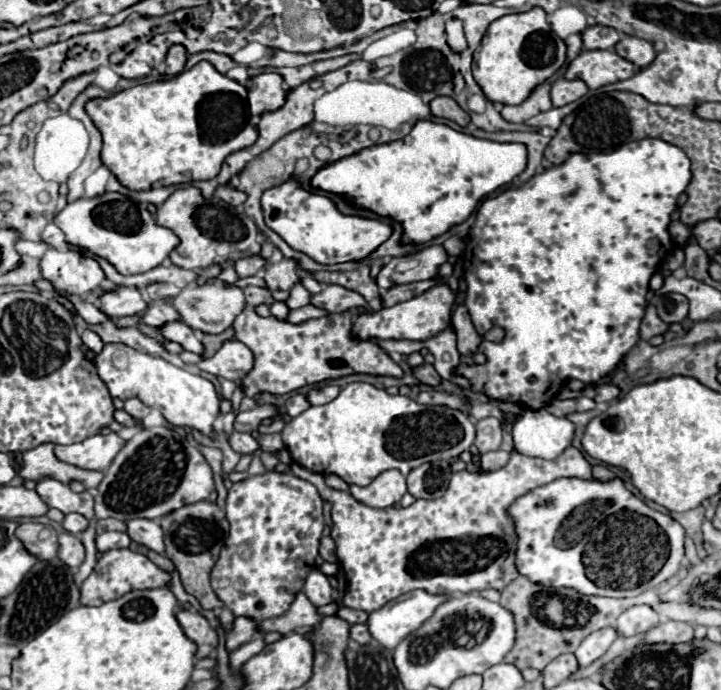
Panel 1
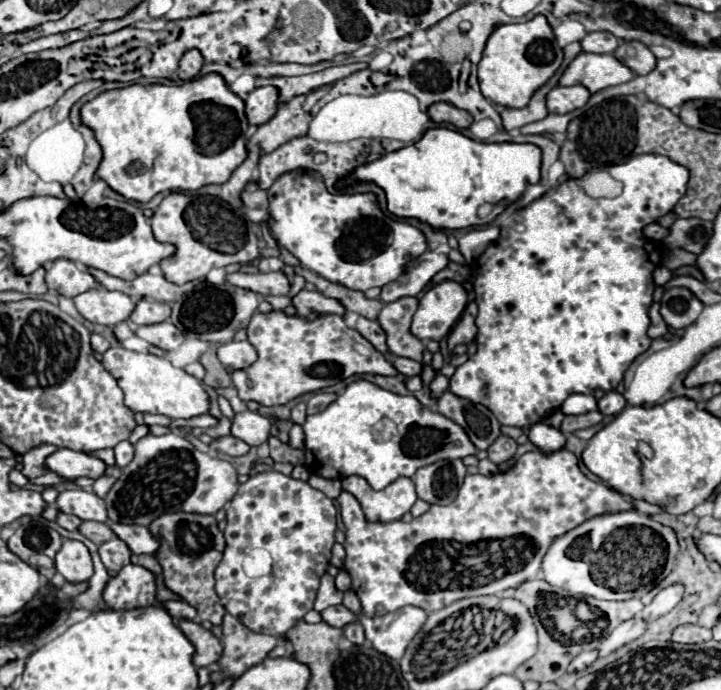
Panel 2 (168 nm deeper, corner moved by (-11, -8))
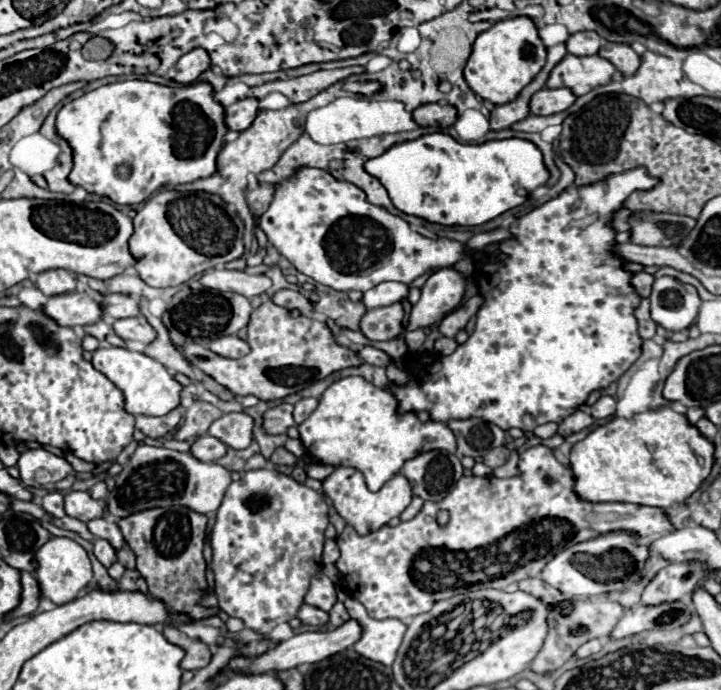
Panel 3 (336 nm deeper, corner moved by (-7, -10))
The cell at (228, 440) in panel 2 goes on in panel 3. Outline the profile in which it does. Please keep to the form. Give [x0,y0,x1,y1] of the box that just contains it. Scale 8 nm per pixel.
[190,435,228,461]

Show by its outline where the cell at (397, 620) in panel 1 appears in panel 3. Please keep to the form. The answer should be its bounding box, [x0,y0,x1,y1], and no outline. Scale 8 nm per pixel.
[344,597,406,665]

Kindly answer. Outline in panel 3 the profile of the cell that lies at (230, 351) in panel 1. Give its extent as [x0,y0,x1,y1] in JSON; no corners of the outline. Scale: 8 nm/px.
[210,335,250,359]

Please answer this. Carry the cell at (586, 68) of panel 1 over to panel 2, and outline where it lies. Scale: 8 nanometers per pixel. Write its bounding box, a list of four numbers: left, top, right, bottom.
[560,53,634,93]

